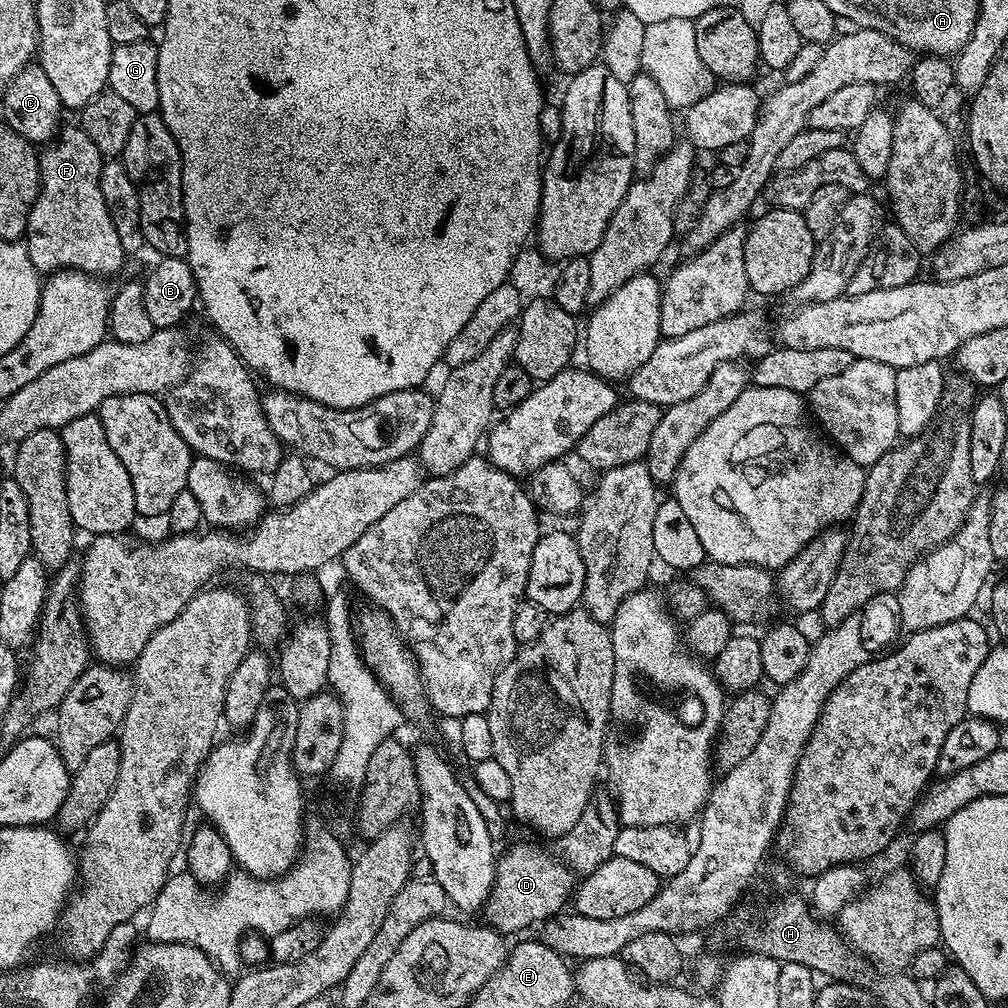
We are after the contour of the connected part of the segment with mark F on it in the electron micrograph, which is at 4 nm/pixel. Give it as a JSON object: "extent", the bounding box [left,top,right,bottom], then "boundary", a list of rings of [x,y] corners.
{"extent":[26,126,126,278],"boundary":[[[79,126],[61,127],[54,143],[39,157],[40,193],[30,210],[26,233],[30,262],[42,274],[71,270],[112,278],[123,266],[126,254],[106,210],[106,198],[102,198],[100,175],[105,157]]]}

